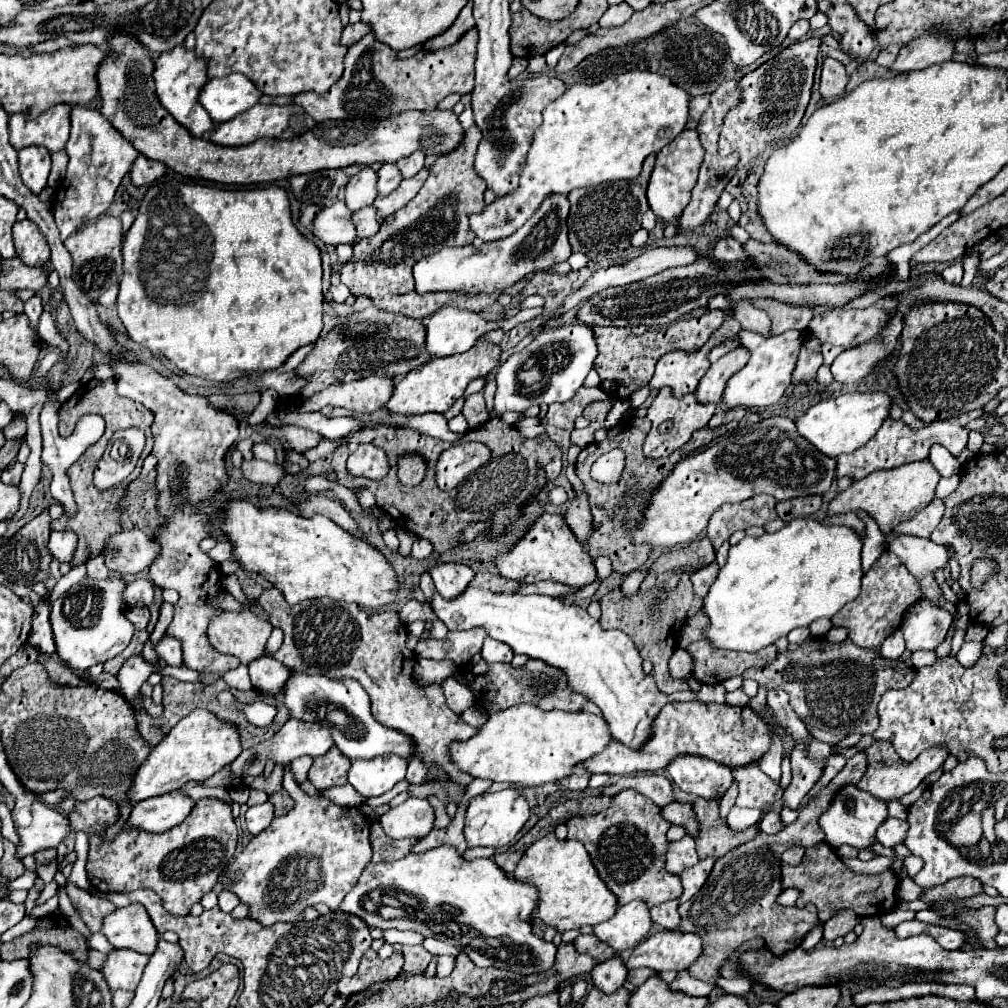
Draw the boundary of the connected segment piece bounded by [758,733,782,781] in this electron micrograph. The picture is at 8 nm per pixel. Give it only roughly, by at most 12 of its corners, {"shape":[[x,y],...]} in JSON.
{"shape":[[774,735],[774,747],[758,767],[772,779],[780,781],[782,741]]}

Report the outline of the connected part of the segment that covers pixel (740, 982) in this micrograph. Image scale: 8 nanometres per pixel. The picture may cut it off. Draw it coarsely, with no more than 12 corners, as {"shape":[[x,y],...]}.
{"shape":[[720,977],[715,985],[727,994],[745,996],[752,984],[747,979]]}

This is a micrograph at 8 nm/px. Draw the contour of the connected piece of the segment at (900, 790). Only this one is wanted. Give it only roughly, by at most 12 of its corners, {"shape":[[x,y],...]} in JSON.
{"shape":[[876,741],[856,787],[896,801],[940,769],[946,749],[926,749],[906,763]]}

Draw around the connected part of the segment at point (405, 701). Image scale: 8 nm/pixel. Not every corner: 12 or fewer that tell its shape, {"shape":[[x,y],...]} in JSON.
{"shape":[[274,587],[254,605],[288,669],[352,677],[374,719],[414,741],[410,767],[478,733],[440,685],[418,691],[396,611]]}

